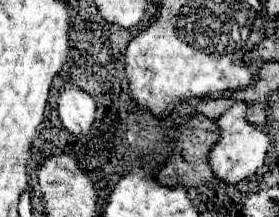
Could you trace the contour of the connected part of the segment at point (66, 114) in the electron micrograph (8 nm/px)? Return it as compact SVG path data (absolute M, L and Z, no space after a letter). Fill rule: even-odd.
M66 83L60 89L58 97L58 115L62 125L78 139L86 139L96 121L96 103L94 99L78 89L76 85Z

